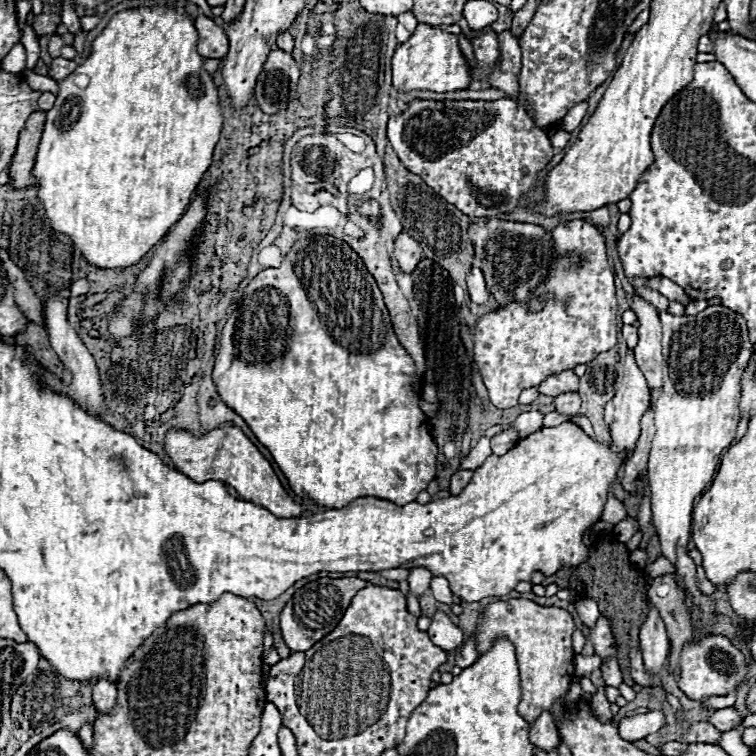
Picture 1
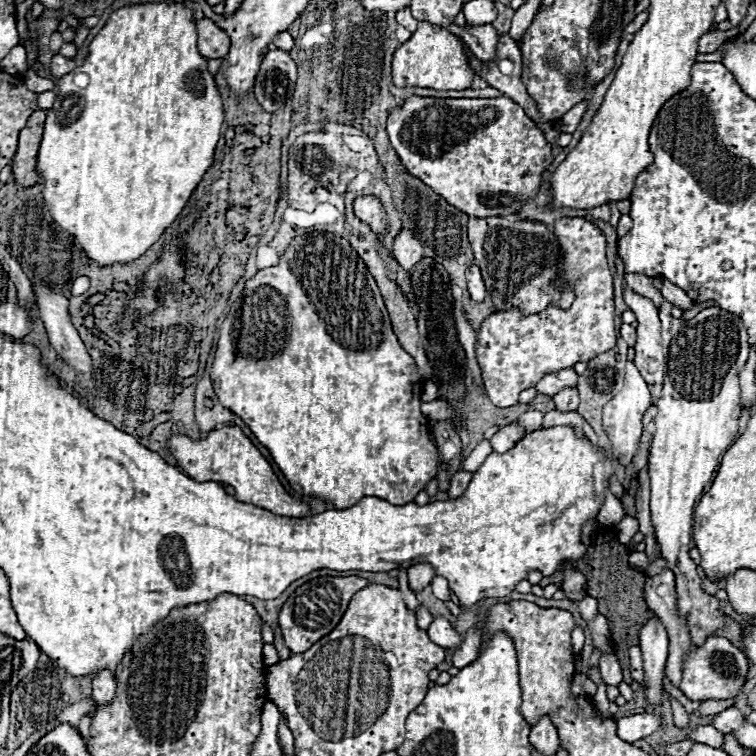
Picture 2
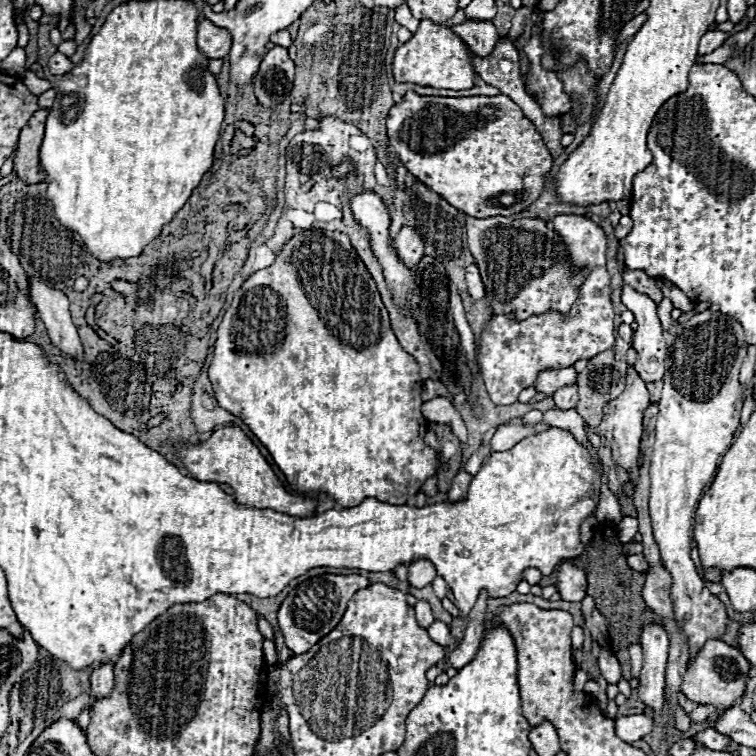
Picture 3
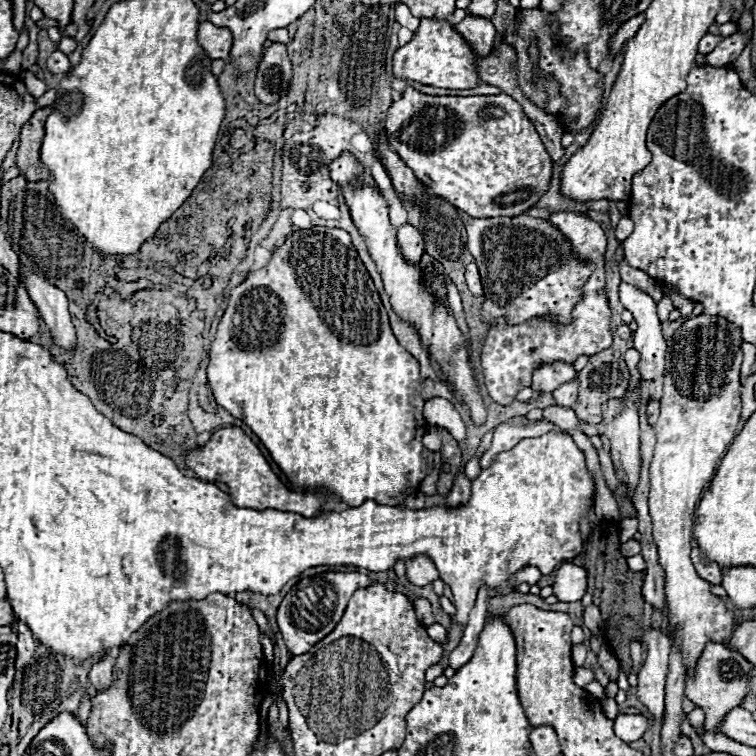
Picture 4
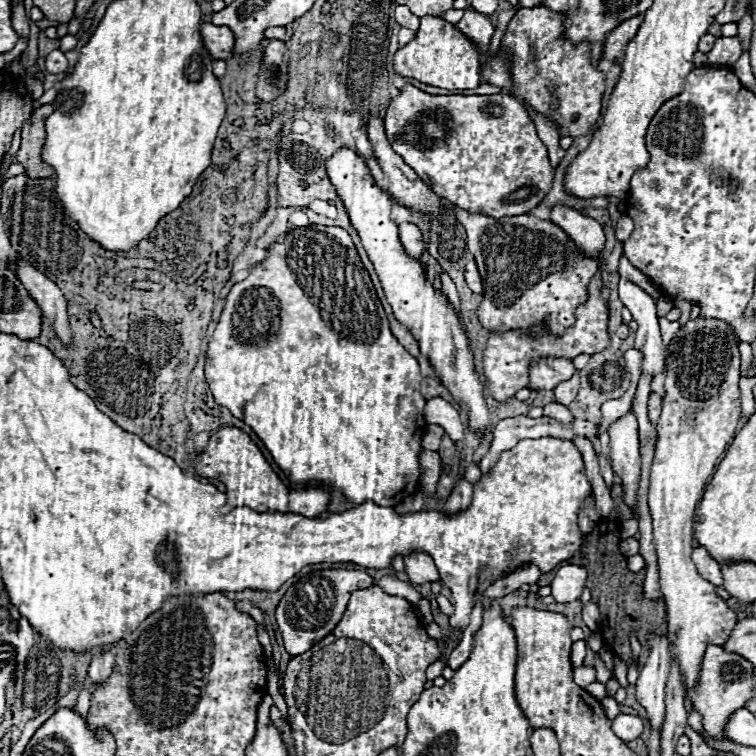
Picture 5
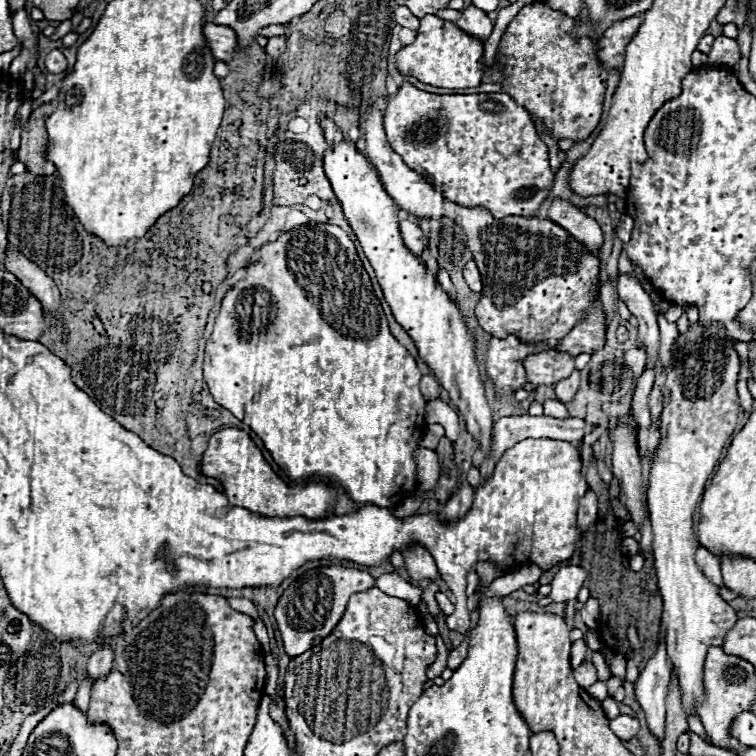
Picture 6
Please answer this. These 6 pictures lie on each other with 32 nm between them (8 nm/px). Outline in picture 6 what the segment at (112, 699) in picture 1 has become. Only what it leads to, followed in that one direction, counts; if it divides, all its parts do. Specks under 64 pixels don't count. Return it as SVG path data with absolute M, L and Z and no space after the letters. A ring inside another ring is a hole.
M100 646L88 660L88 676L96 682L104 676L108 676L114 662L114 652L110 646Z

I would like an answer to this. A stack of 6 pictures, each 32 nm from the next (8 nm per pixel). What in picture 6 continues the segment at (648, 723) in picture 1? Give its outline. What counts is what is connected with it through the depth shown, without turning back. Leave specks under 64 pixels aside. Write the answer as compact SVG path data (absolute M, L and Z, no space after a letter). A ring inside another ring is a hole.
M620 714L620 716L616 716L614 720L610 720L610 728L612 728L612 732L614 732L620 740L632 740L632 738L636 738L638 732L640 732L640 722L638 722L638 718L634 718L634 716Z

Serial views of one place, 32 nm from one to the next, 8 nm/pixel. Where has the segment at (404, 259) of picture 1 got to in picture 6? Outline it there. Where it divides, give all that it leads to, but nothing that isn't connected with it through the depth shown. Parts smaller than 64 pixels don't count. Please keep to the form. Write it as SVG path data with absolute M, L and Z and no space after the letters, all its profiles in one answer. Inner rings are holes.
M410 220L400 222L400 234L402 234L402 242L406 244L406 248L414 254L420 256L426 248L426 240L424 240L424 232Z

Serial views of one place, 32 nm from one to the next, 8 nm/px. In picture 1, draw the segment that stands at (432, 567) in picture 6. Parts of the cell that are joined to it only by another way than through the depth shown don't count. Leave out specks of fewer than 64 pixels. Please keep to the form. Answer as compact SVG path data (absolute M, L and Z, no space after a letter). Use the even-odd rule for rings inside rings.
M412 568L410 576L408 576L410 594L420 598L430 588L430 580L432 580L432 572L430 570L426 570L426 568Z

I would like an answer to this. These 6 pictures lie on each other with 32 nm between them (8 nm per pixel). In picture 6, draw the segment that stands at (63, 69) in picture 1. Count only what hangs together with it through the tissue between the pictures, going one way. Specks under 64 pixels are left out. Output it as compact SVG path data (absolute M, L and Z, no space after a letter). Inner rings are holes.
M52 50L52 52L46 56L46 70L48 70L50 74L60 74L60 72L64 72L66 68L68 68L68 62L66 62L62 50Z

